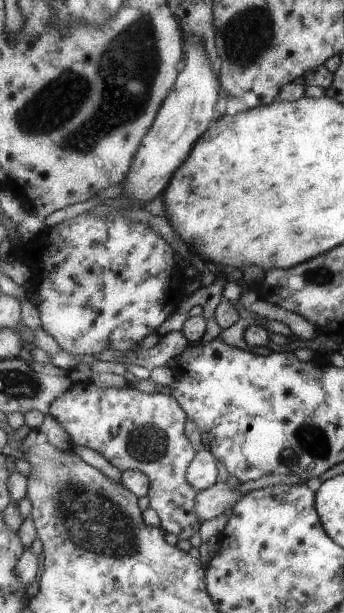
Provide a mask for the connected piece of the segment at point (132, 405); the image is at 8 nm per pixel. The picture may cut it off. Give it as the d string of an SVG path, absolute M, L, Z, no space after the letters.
M85 381L61 393L49 413L69 434L69 444L100 452L122 472L135 469L150 478L149 506L158 513L165 532L187 540L197 534L203 522L195 504L199 491L187 480L188 468L197 452L187 436L188 414L174 396L144 394L129 388L129 384L99 388Z

